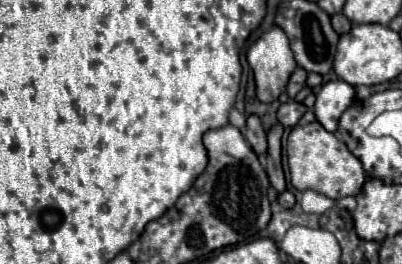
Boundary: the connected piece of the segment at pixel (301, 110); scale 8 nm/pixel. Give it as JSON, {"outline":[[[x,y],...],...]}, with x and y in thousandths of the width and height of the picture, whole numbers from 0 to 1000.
{"outline":[[[731,383],[731,390],[697,398],[697,413],[692,413],[687,436],[692,436],[692,466],[711,489],[711,481],[731,481],[756,428],[761,428],[761,405],[751,390]]]}

